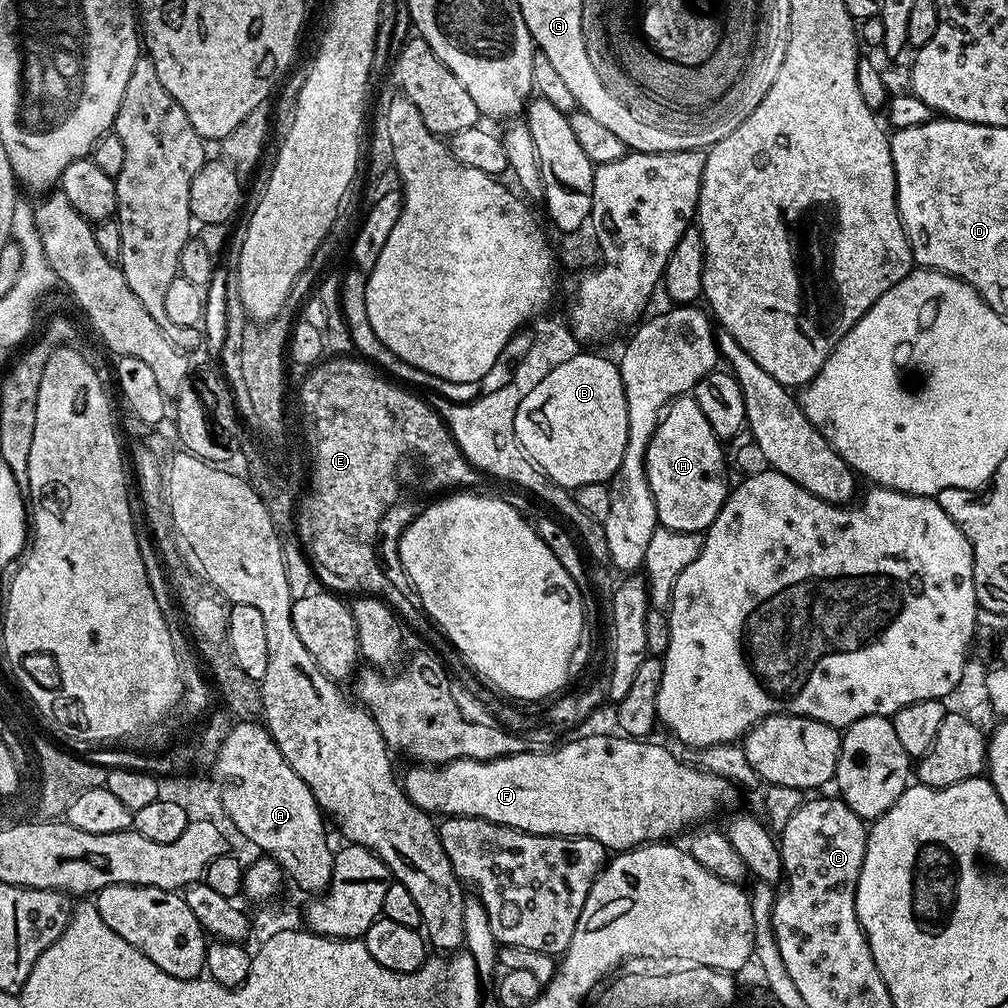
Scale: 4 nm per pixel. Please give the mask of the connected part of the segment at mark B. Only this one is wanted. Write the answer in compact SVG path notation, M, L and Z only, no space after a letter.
M577 351L574 358L568 362L563 362L562 366L557 366L550 373L546 374L542 382L538 382L534 390L521 395L518 414L514 414L514 434L518 434L518 442L522 450L537 466L548 475L548 479L558 482L563 488L575 490L578 486L586 486L590 482L608 482L618 470L622 462L622 454L626 450L626 438L628 437L628 415L626 414L626 390L622 382L620 365L615 359L607 360L604 356L595 356L592 352Z

